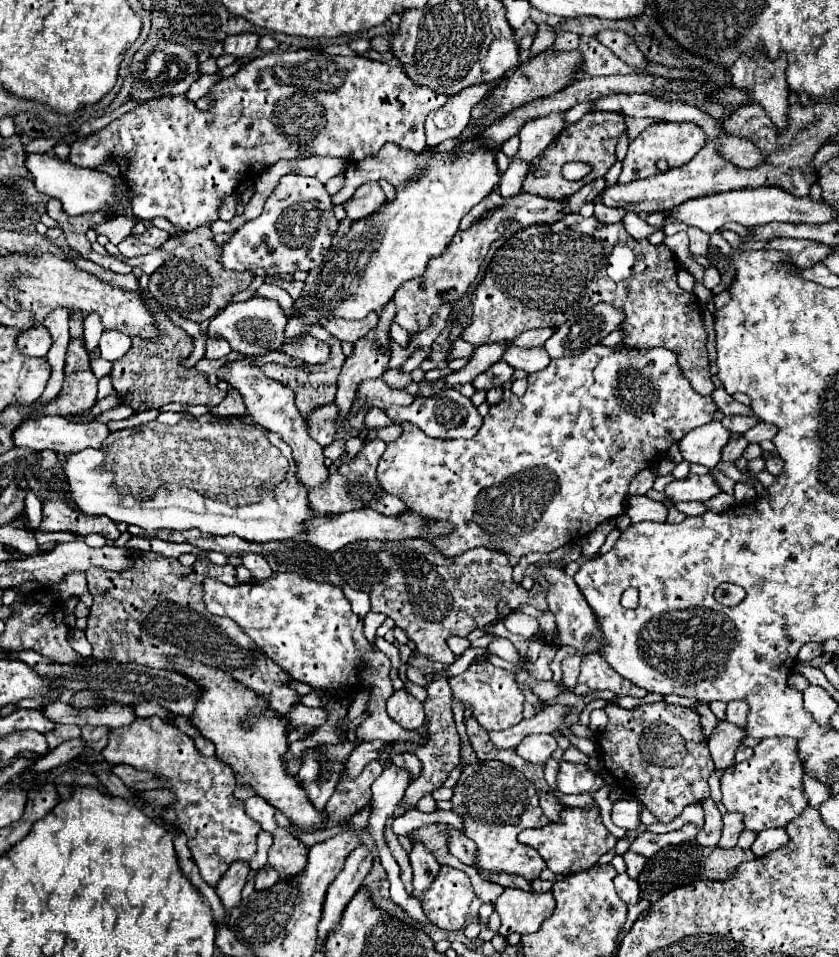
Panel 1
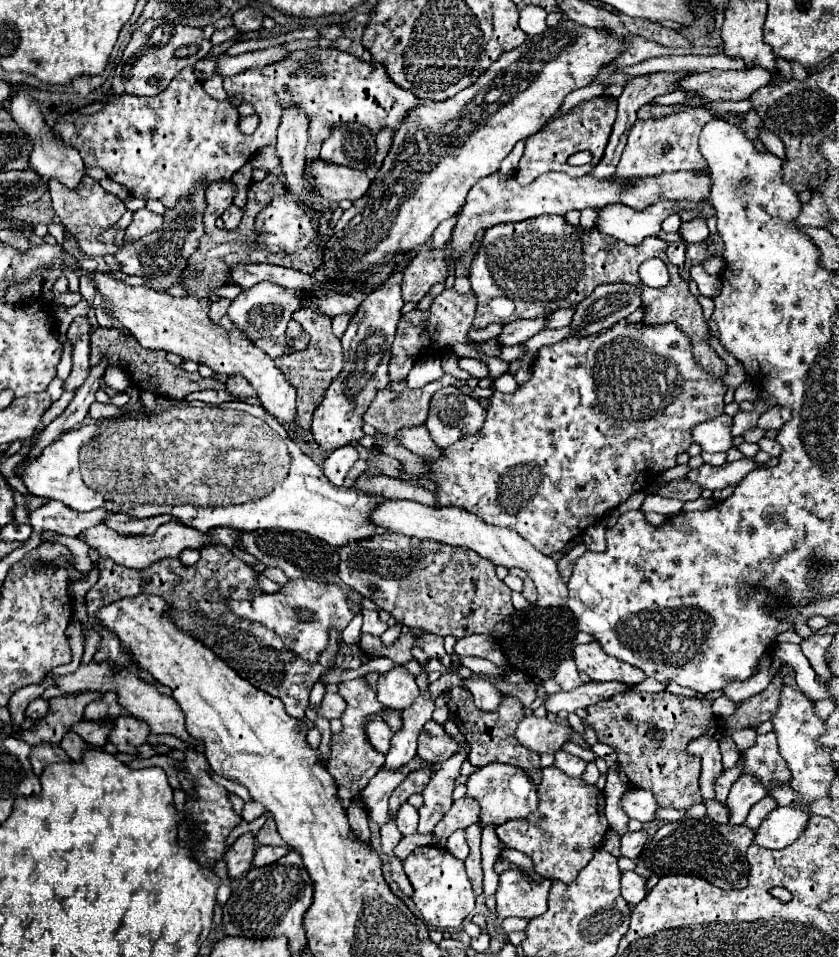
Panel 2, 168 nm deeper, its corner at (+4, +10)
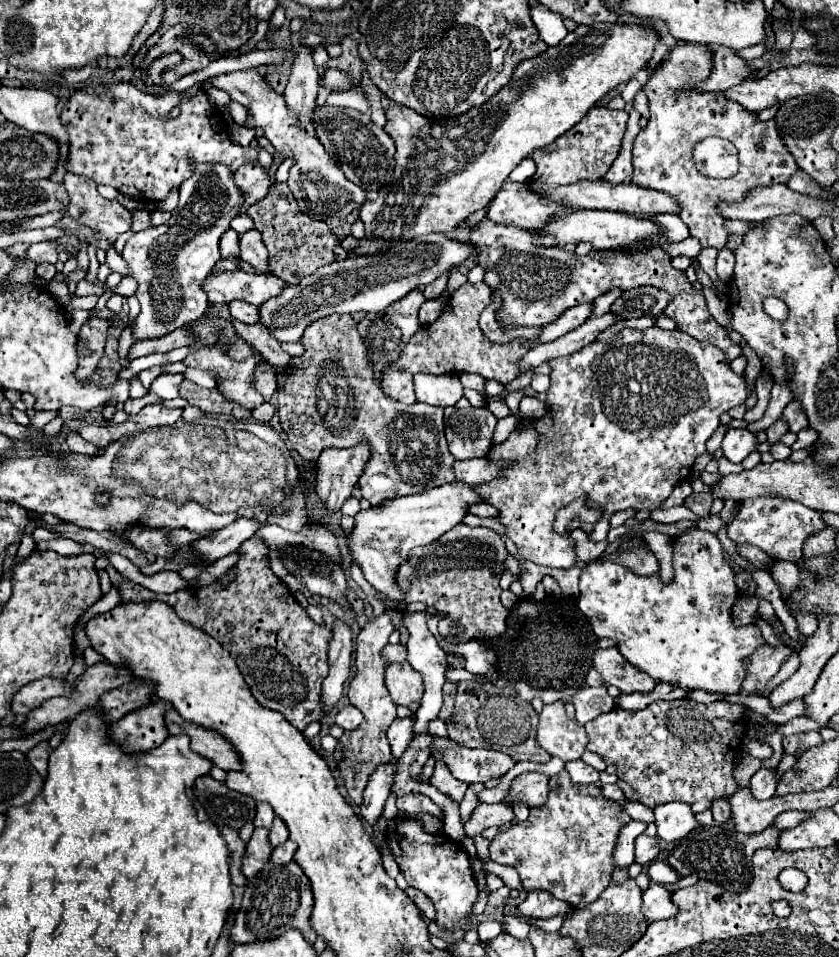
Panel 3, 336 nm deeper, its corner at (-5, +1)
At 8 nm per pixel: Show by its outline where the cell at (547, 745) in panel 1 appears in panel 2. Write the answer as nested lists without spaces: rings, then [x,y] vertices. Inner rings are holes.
[[[528,714],[518,724],[516,738],[524,748],[536,754],[544,754],[544,752],[554,754],[568,740],[570,732],[572,732],[570,726],[560,726],[546,718],[536,718],[534,714]]]

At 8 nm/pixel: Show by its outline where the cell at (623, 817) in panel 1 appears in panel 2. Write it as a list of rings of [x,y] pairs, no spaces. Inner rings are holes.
[[[628,788],[622,794],[622,810],[626,812],[626,816],[640,820],[640,822],[650,822],[654,820],[654,812],[656,812],[658,804],[652,792],[642,790],[642,788]]]

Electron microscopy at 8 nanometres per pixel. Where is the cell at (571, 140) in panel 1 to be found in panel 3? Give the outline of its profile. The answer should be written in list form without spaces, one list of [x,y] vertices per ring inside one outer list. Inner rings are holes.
[[[593,107],[565,137],[559,137],[553,145],[537,149],[533,161],[537,173],[531,179],[535,187],[559,187],[571,185],[575,181],[597,181],[601,179],[617,159],[621,151],[621,141],[627,129],[627,111],[613,111],[607,107]]]

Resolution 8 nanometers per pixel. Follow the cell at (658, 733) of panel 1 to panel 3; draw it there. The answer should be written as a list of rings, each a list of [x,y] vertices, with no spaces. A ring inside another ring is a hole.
[[[691,699],[669,701],[669,703],[657,701],[647,705],[641,711],[613,709],[585,725],[585,731],[589,737],[587,749],[597,753],[607,765],[617,767],[615,775],[635,789],[639,803],[653,807],[653,805],[665,805],[671,801],[681,801],[691,805],[695,813],[709,809],[713,799],[729,797],[729,793],[737,789],[737,783],[733,781],[733,765],[737,759],[737,747],[741,747],[745,729],[747,729],[745,705],[735,705],[729,701],[703,705]]]

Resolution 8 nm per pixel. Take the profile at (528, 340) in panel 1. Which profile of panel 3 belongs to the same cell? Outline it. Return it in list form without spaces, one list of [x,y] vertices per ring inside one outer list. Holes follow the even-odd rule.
[[[609,291],[609,293],[605,293],[603,297],[599,295],[597,299],[595,299],[595,309],[593,309],[593,315],[603,315],[603,313],[609,313],[611,311],[611,305],[621,297],[621,293],[623,291]]]

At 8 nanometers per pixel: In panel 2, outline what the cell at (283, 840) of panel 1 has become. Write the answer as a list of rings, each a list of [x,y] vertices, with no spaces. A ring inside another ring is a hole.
[[[268,818],[268,820],[266,820],[266,824],[258,830],[256,840],[258,840],[258,844],[278,844],[278,846],[288,848],[288,844],[284,844],[282,836],[278,834],[278,828],[276,828],[274,818]]]

